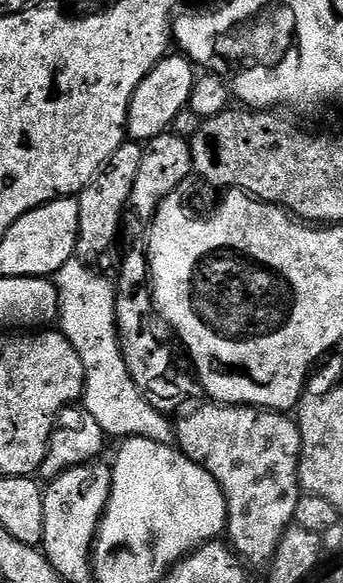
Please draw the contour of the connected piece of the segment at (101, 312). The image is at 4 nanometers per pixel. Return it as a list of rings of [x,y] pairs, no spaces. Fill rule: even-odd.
[[[72,259],[53,277],[59,288],[58,324],[69,343],[73,343],[85,369],[82,408],[97,419],[101,431],[108,438],[140,437],[170,445],[175,441],[172,418],[157,412],[133,383],[129,371],[125,371],[125,359],[121,355],[119,336],[115,330],[114,284],[91,269],[94,268],[90,264]]]

